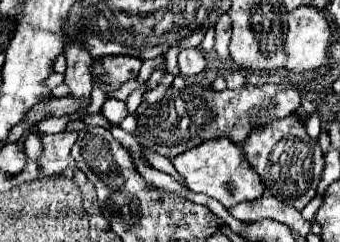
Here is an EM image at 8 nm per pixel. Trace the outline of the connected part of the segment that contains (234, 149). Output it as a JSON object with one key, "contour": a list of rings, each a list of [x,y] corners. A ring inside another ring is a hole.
{"contour":[[[226,137],[206,141],[204,145],[196,147],[196,149],[180,153],[178,157],[172,159],[172,165],[186,179],[186,185],[190,191],[204,193],[204,195],[220,201],[226,209],[230,209],[232,205],[238,205],[242,201],[260,199],[266,193],[266,183],[246,161],[242,147],[238,147],[236,143],[232,143]]]}

